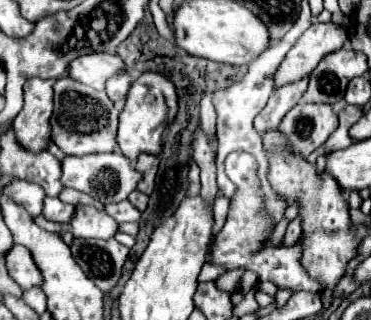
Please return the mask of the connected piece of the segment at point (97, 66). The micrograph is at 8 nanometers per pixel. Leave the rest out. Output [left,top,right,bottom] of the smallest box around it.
[69,53,127,91]

